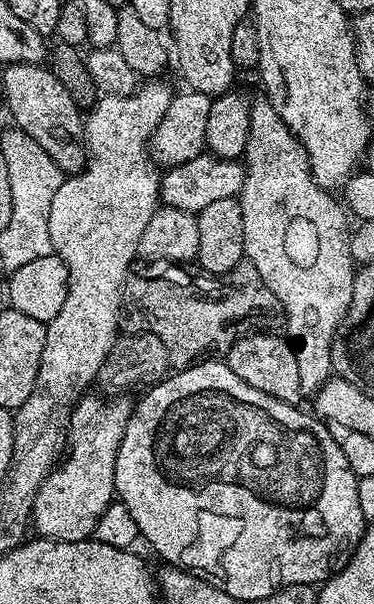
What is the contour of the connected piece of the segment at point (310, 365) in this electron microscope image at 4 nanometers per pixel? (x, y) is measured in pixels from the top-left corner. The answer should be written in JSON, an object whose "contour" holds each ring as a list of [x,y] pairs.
{"contour":[[[259,97],[259,100],[256,98],[252,102],[249,141],[242,162],[245,164],[243,188],[237,198],[243,214],[243,254],[246,262],[257,269],[269,293],[277,297],[281,315],[287,318],[285,335],[295,348],[301,389],[304,396],[311,397],[332,378],[331,346],[353,297],[357,264],[351,256],[353,231],[350,226],[347,228],[349,215],[338,198],[333,199],[328,190],[315,184],[315,179],[311,176],[309,157],[301,141],[291,132],[289,125],[281,121],[277,109],[273,109],[273,105],[267,102],[266,98]]]}

